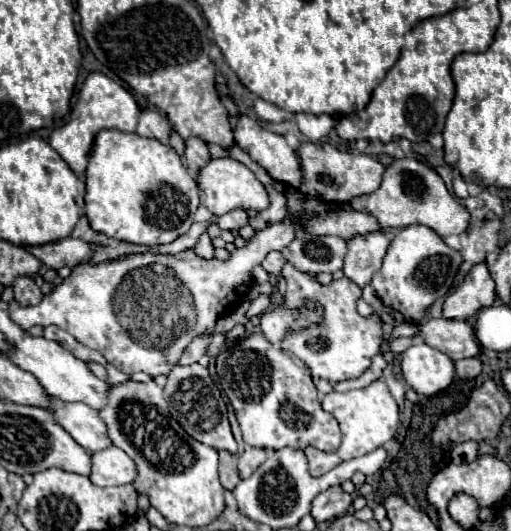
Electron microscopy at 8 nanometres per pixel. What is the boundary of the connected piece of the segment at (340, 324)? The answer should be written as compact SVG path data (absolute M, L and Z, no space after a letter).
M292 263L284 265L282 275L288 283L288 291L284 295L288 309L304 309L308 303L314 303L324 311L320 323L288 333L282 341L282 349L302 359L318 379L338 383L342 379L360 377L370 367L372 357L380 351L382 345L382 319L378 315L362 317L356 311L356 301L360 299L362 289L346 277L328 285L320 285L308 273L298 273Z

